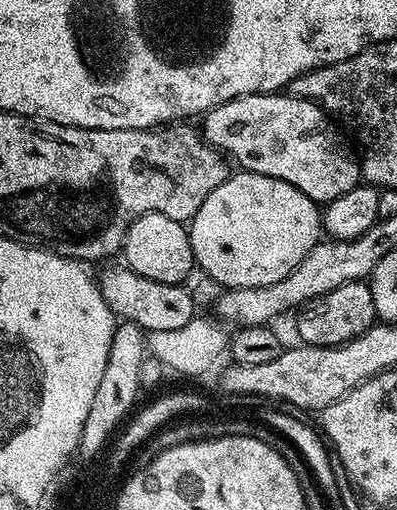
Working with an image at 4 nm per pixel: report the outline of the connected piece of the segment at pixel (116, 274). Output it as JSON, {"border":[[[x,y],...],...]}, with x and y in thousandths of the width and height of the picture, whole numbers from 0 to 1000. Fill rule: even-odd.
{"border":[[[300,524],[300,527],[272,529],[259,543],[252,543],[252,565],[262,594],[272,594],[290,624],[350,637],[378,657],[385,653],[446,655],[453,641],[463,641],[494,620],[489,582],[469,569],[466,557],[393,555],[383,547],[363,547],[343,539],[327,527]]]}

